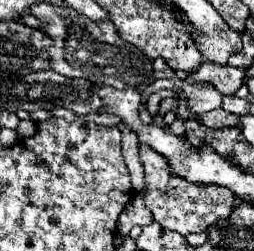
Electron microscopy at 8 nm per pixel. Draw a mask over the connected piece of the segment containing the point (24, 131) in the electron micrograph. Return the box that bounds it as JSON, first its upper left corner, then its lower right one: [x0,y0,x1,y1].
[16,119,36,139]

